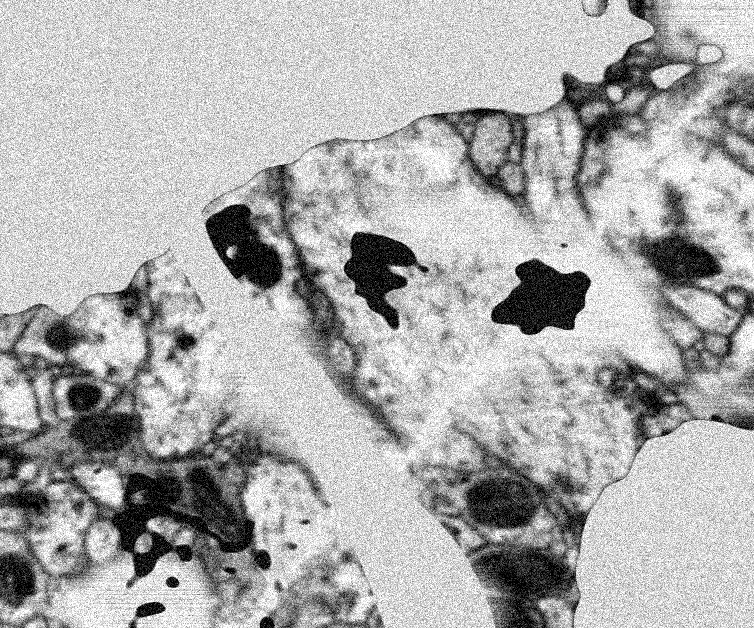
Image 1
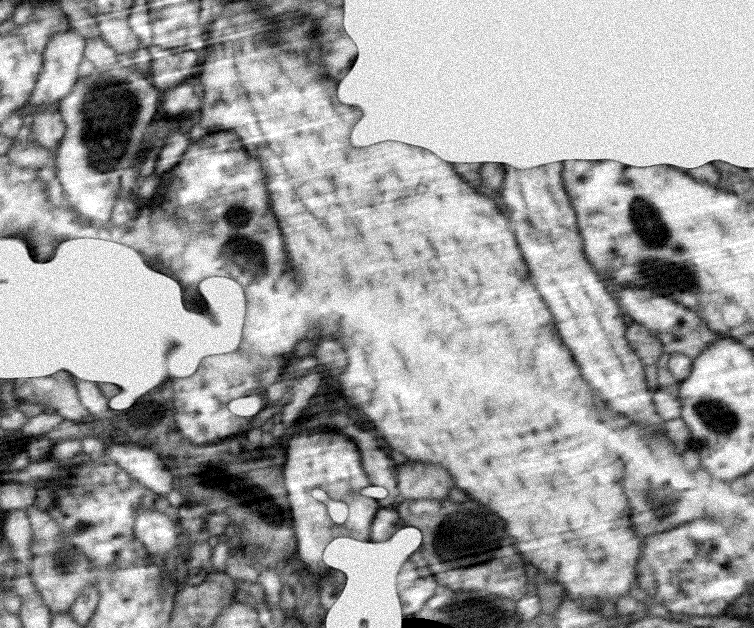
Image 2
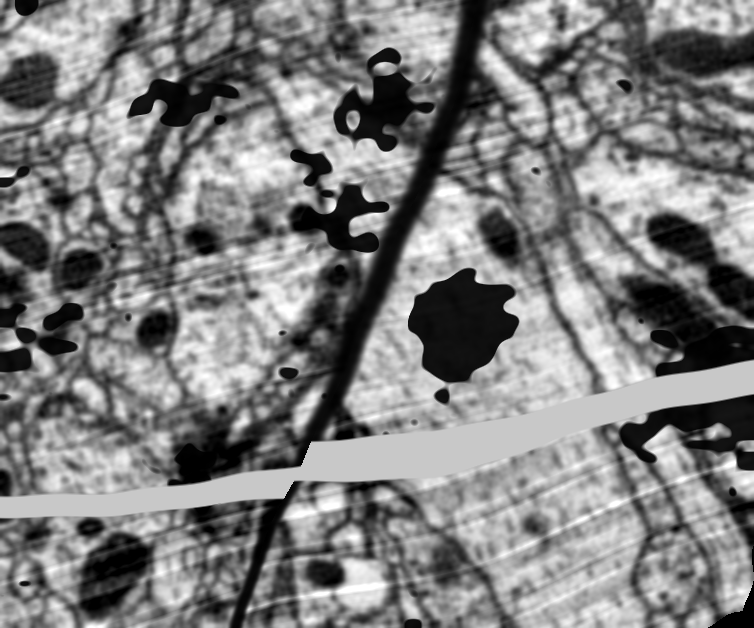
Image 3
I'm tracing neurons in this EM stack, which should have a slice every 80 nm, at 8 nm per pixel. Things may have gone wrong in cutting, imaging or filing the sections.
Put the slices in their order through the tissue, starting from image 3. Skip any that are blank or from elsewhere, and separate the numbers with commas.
3, 2, 1

